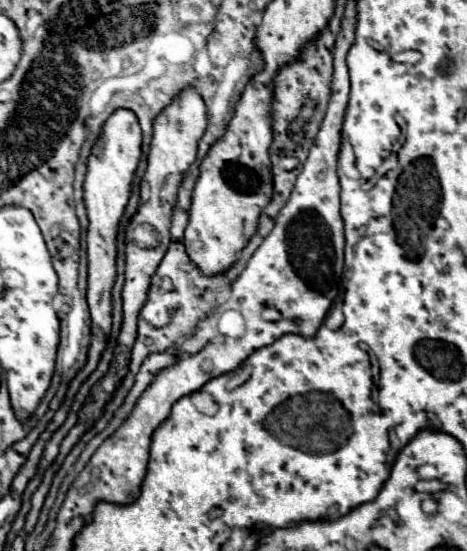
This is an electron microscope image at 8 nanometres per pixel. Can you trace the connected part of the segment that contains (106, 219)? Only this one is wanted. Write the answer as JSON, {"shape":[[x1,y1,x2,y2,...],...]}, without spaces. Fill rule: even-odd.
{"shape":[[131,109,113,111,111,117,103,123,103,131,101,131,99,139,95,141,95,145,91,149,91,155,89,155,89,161,87,161,85,187,83,187,85,189,83,199,85,199,85,209,87,209,87,219,89,219,89,227,87,227,87,261,89,261,87,303,89,303,89,309,91,309,91,345,89,345,86,365,71,381,65,401,61,403,61,407,57,409,55,417,49,421,45,431,39,435,39,439,33,445,33,449,29,451,27,461,23,463,21,471,35,471,35,465,39,463,39,457,43,453,45,443,49,441,53,431,59,429,59,425,65,421,65,417,69,413,69,407,71,407,71,401,73,401,79,385,97,367,97,361,99,361,99,357,105,349,107,335,111,333,111,287,115,283,115,255,117,255,115,233,117,233,119,219,125,211,125,205,129,201,131,181,133,181,133,173,139,165,139,157,141,157,141,127,139,127,137,115]]}

